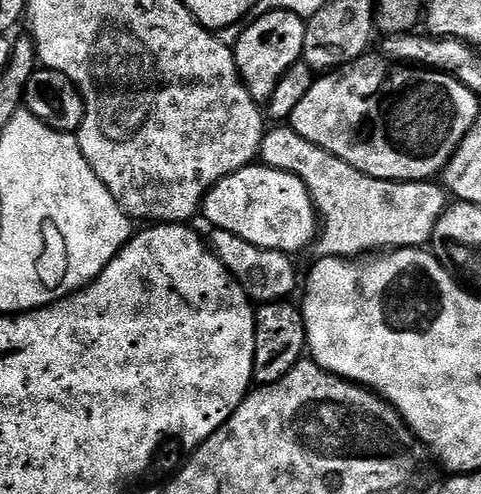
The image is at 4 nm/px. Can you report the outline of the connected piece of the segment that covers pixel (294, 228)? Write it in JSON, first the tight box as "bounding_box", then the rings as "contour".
{"bounding_box":[202,163,318,255],"contour":[[[263,163],[250,164],[213,185],[204,196],[202,217],[203,215],[212,229],[230,231],[230,235],[238,235],[238,239],[246,239],[246,243],[254,243],[254,247],[273,249],[289,255],[296,255],[299,249],[304,249],[307,245],[309,248],[318,236],[316,205],[298,175],[272,169]]]}

